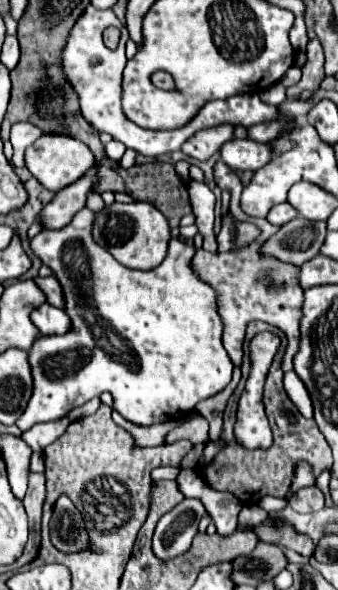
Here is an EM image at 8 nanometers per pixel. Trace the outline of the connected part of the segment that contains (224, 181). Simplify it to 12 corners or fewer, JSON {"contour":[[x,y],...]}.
{"contour":[[222,161],[214,165],[214,179],[220,189],[230,191],[230,213],[234,219],[256,223],[240,209],[242,181]]}

